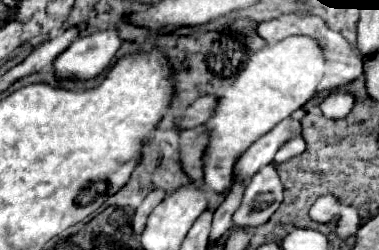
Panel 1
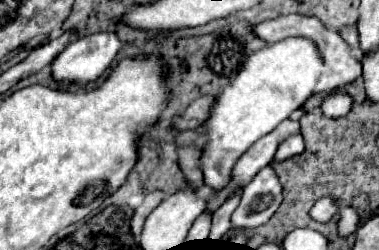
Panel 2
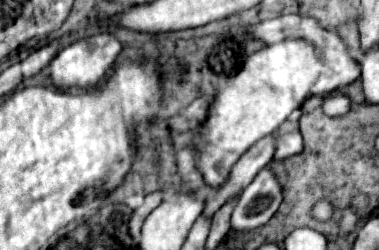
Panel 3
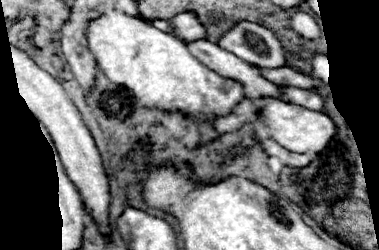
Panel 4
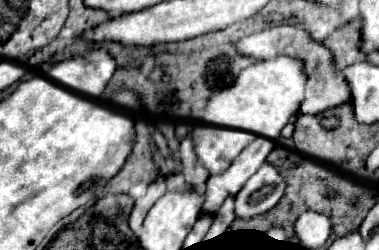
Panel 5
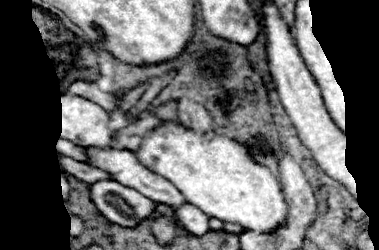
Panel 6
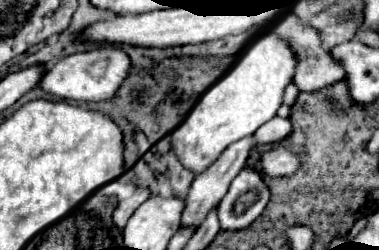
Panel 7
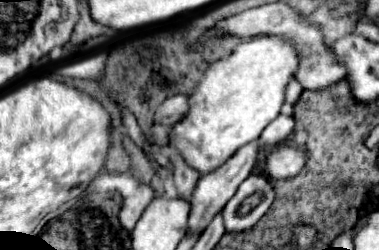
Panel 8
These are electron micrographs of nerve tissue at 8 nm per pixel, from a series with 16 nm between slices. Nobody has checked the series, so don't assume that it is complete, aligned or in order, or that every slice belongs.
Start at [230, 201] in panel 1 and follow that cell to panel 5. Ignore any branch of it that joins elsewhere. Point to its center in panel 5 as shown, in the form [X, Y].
[227, 216]

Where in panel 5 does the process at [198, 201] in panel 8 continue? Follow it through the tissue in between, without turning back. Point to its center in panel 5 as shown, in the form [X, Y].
[221, 187]

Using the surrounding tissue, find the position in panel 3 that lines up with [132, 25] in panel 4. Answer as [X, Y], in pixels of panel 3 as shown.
[299, 88]

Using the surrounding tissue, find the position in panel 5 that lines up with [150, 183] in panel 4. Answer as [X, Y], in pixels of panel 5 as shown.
[132, 95]

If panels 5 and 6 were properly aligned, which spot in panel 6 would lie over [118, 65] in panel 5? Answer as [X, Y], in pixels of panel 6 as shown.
[250, 46]

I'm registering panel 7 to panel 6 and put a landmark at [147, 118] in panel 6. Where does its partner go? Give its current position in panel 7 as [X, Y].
[168, 159]

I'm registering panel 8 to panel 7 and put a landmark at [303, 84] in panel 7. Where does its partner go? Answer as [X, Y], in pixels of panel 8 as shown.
[307, 81]

